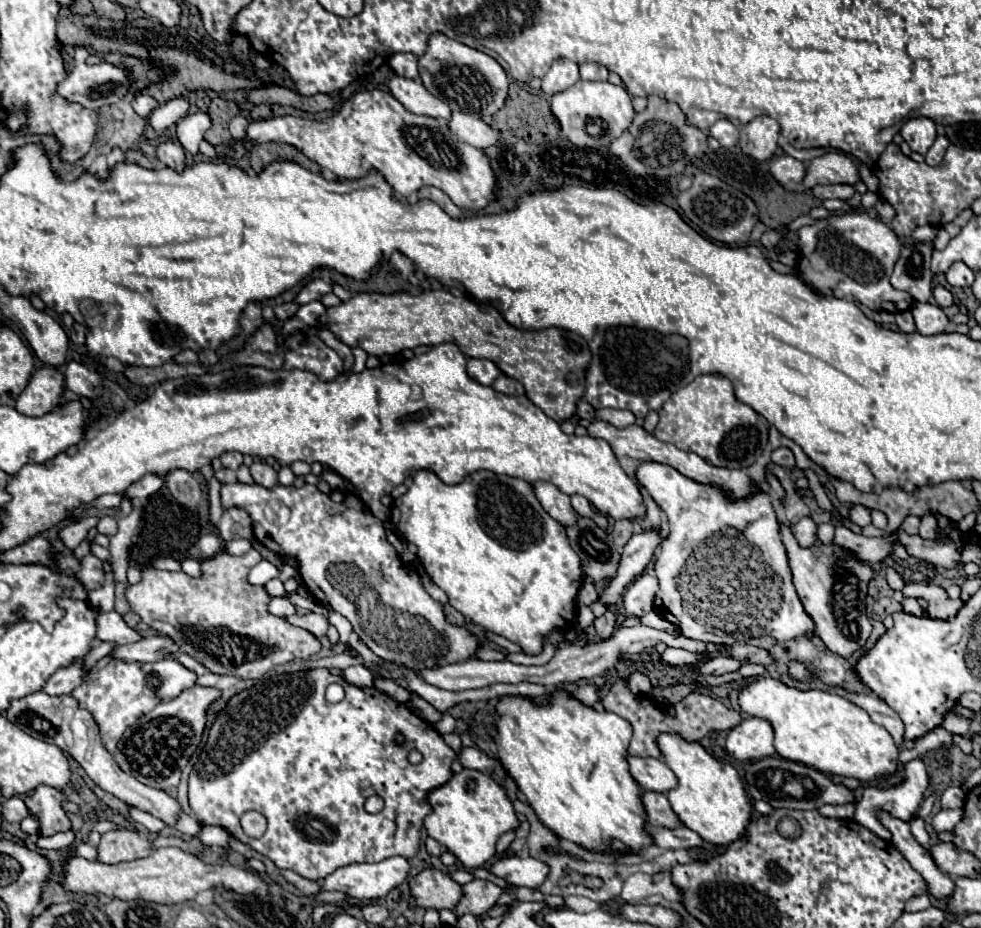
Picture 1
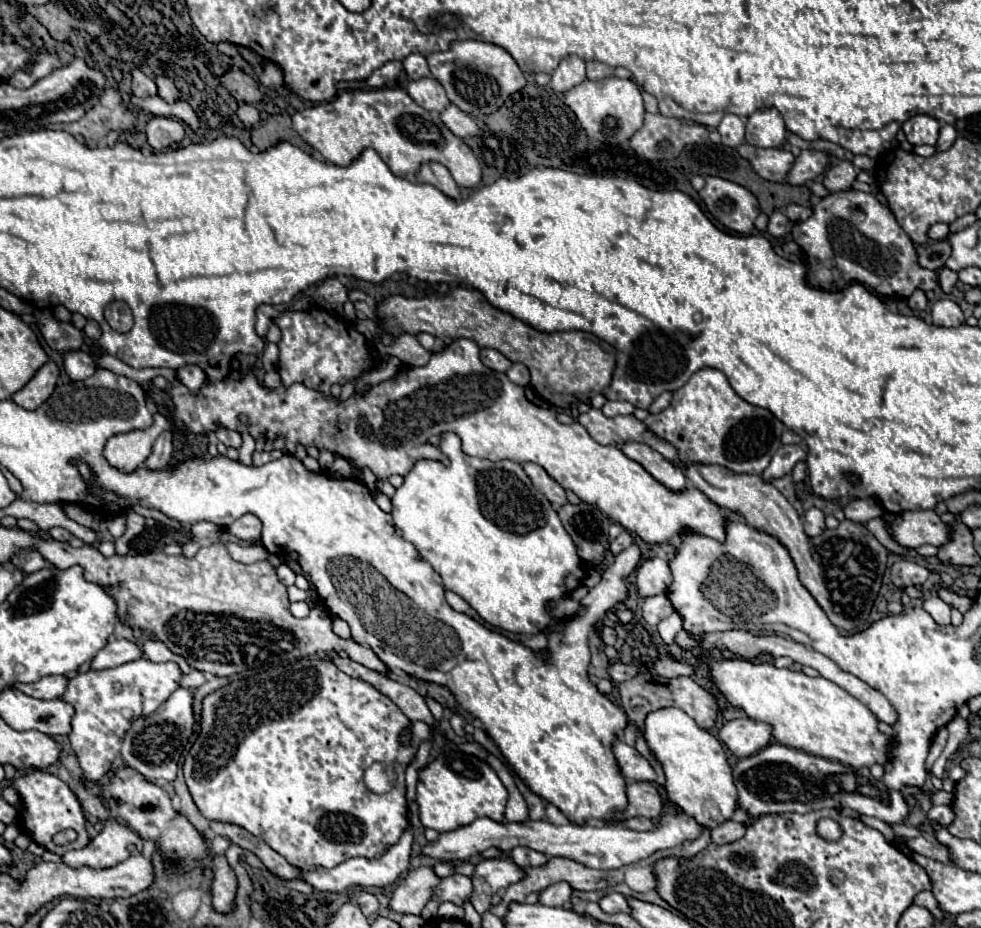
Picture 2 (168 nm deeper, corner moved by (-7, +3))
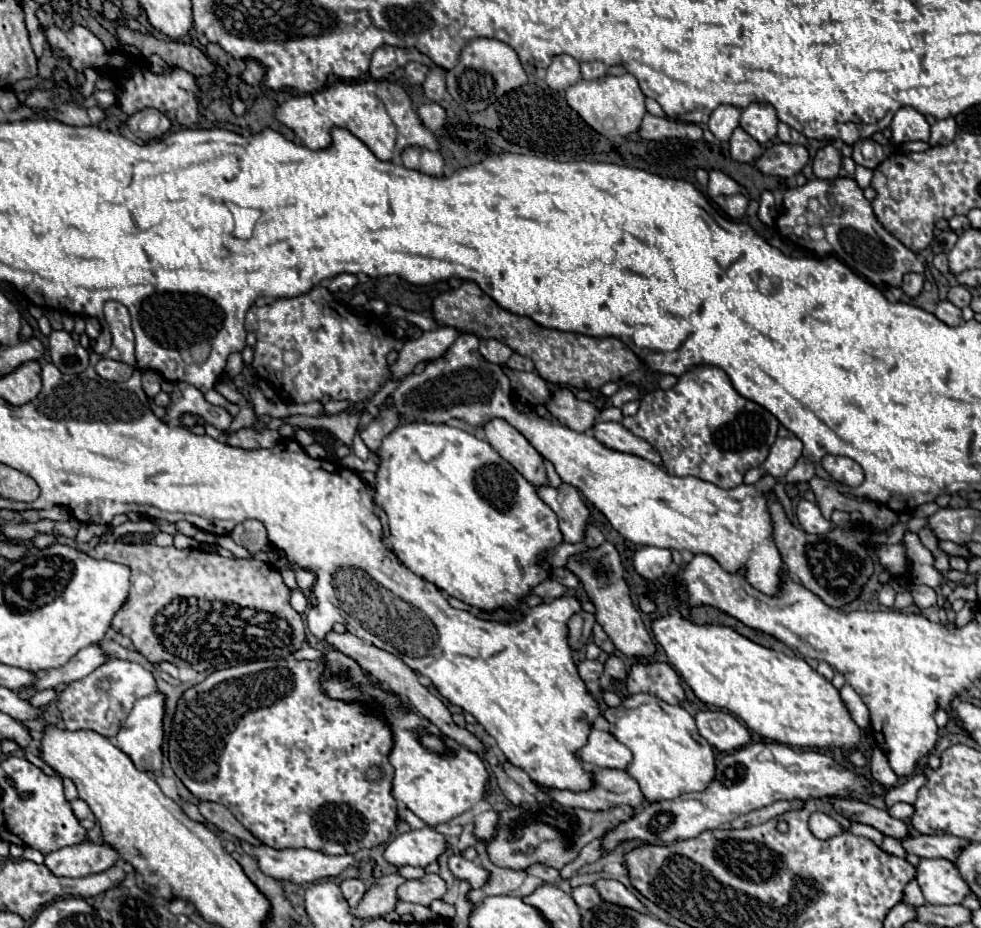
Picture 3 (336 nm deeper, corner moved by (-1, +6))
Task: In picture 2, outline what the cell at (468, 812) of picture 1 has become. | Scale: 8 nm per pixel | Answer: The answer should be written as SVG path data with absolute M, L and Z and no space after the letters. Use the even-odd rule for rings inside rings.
M450 748L438 752L436 758L420 772L416 790L424 828L432 828L436 832L458 830L476 818L494 818L494 822L504 822L508 792L496 772L476 756Z

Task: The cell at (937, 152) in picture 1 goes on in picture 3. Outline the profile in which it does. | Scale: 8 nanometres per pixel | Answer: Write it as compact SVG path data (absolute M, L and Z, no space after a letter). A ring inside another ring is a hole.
M948 117L948 119L940 119L940 121L934 121L932 125L932 133L930 133L930 145L944 145L944 143L950 143L956 135L956 121L954 117Z

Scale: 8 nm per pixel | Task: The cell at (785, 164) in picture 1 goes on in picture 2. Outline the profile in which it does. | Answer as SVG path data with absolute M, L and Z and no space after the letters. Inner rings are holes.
M756 148L756 154L758 156L750 164L762 178L770 182L786 182L786 174L790 172L790 166L794 166L794 158L796 158L790 150Z

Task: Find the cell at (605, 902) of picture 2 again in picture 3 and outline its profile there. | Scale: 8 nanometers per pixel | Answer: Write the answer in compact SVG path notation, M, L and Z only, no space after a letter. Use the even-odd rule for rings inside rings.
M590 885L574 887L574 889L570 891L570 895L572 895L572 899L576 901L576 905L578 905L580 909L592 909L592 907L596 907L598 903L602 903L600 895L598 895L596 889L590 887Z

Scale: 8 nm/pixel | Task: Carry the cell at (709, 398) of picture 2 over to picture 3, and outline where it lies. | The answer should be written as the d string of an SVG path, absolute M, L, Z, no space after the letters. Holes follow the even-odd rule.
M710 365L696 367L688 373L684 373L678 379L678 383L668 391L656 389L656 391L644 395L640 399L638 413L632 417L624 417L622 425L632 435L648 441L660 453L664 469L668 469L668 473L692 475L692 477L698 477L702 481L714 483L724 489L740 485L742 477L748 469L760 467L766 461L770 447L776 441L776 431L778 431L778 419L768 409L742 397L734 389L730 377L722 369L710 367Z

